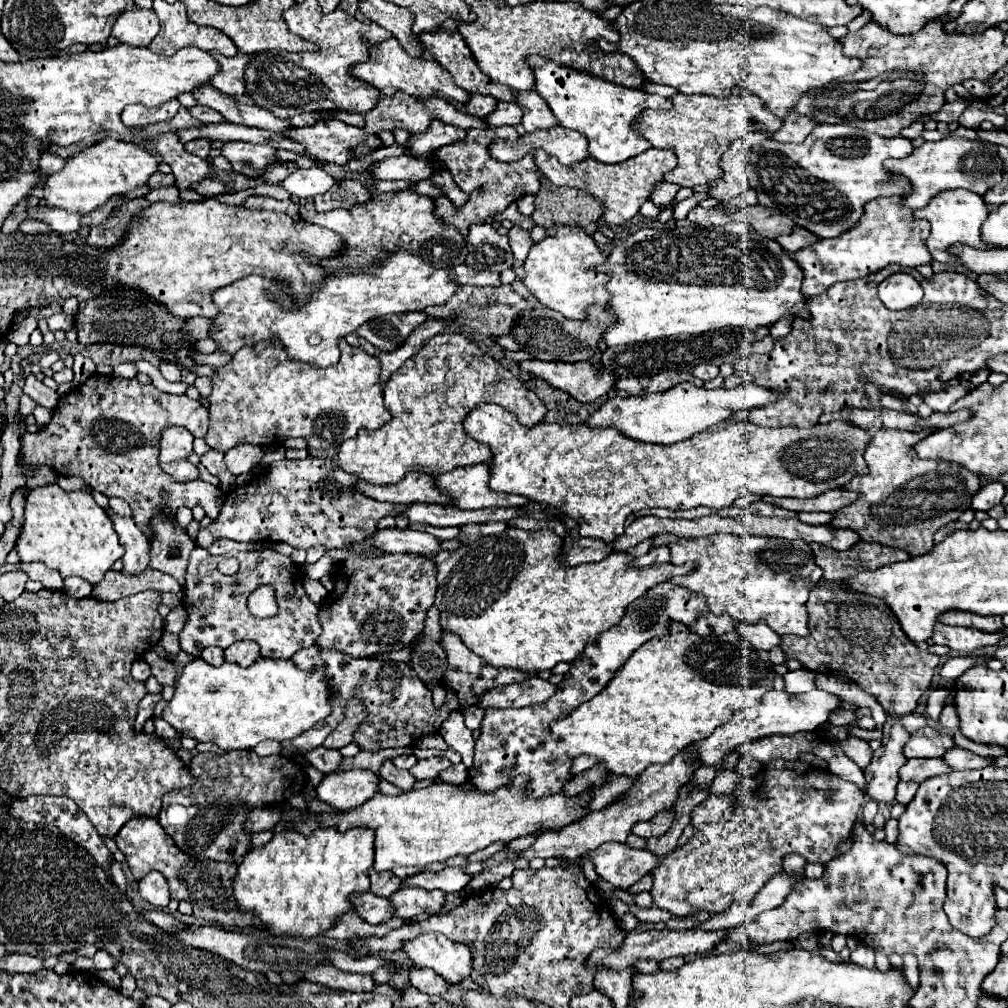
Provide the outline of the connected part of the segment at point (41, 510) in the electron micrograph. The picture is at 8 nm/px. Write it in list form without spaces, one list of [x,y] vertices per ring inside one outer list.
[[[46,484],[40,488],[34,488],[26,496],[26,514],[22,524],[22,534],[18,536],[16,550],[22,562],[40,562],[48,568],[54,568],[60,572],[62,578],[78,576],[86,578],[90,584],[98,584],[104,574],[110,570],[110,566],[122,556],[124,548],[118,542],[118,534],[114,530],[112,520],[108,514],[94,502],[90,492],[66,492],[58,484]]]

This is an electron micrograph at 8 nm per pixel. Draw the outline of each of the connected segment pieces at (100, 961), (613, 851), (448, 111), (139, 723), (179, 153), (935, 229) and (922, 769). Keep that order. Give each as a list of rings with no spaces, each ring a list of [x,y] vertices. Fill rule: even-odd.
[[[98,950],[98,952],[96,952],[96,956],[94,956],[94,966],[96,966],[98,970],[114,968],[114,964],[116,964],[116,958],[110,956],[106,950]]]
[[[606,842],[578,860],[560,858],[564,868],[582,868],[586,860],[594,864],[596,874],[616,888],[628,890],[644,874],[652,872],[658,856],[650,850],[630,848],[626,842]]]
[[[396,92],[394,96],[380,96],[378,104],[364,114],[364,128],[367,133],[377,134],[381,130],[391,131],[392,128],[405,129],[410,133],[424,132],[430,124],[430,120],[434,118],[440,118],[442,122],[446,124],[454,124],[454,126],[460,126],[460,128],[484,128],[486,124],[478,118],[478,116],[472,116],[472,114],[466,114],[466,112],[460,112],[456,110],[450,102],[446,102],[444,98],[416,98],[416,96],[406,96],[404,92]]]
[[[146,694],[146,696],[140,700],[140,704],[138,704],[138,714],[136,714],[136,724],[134,724],[134,730],[136,730],[136,732],[142,732],[144,722],[154,716],[154,706],[156,706],[156,702],[160,702],[160,700],[162,700],[162,694]]]
[[[160,134],[158,138],[152,138],[150,144],[158,150],[158,154],[164,158],[164,162],[170,164],[180,190],[190,188],[192,182],[212,178],[216,172],[216,168],[210,162],[206,162],[194,154],[188,154],[176,134]]]
[[[944,190],[934,196],[934,200],[928,202],[926,208],[920,208],[914,212],[914,218],[922,218],[930,222],[930,236],[926,240],[926,248],[932,254],[934,260],[944,262],[944,264],[956,264],[956,260],[946,252],[950,244],[962,242],[972,248],[984,248],[980,238],[980,226],[988,216],[988,208],[982,200],[982,196],[974,196],[974,192],[966,190]]]
[[[920,758],[920,760],[908,760],[900,768],[900,780],[912,780],[912,782],[924,782],[932,776],[948,774],[950,768],[944,764],[942,758]]]

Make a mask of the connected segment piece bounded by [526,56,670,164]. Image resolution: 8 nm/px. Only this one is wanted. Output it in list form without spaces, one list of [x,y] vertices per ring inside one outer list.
[[[528,56],[526,64],[534,70],[534,90],[546,100],[558,124],[584,134],[588,138],[590,156],[604,164],[620,164],[648,150],[650,144],[632,128],[634,118],[646,108],[670,108],[668,98],[646,94],[642,90],[622,88],[596,76],[572,68],[562,68],[550,60],[542,60],[540,56]]]

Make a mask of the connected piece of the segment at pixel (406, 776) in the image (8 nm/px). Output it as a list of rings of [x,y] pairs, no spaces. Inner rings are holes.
[[[392,762],[382,766],[380,774],[382,774],[382,778],[386,778],[388,782],[392,782],[394,786],[398,786],[404,792],[410,792],[414,788],[414,782],[416,782],[416,778],[408,770],[394,770]]]

